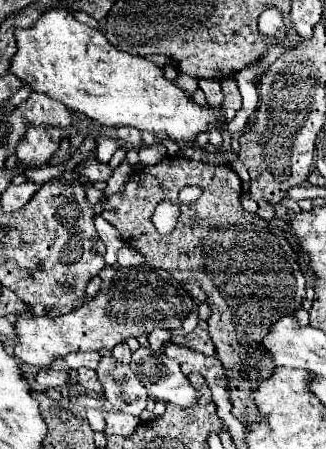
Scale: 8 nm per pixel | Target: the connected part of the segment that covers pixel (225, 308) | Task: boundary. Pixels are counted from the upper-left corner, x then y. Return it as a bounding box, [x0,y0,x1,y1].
[102,156,306,426]

